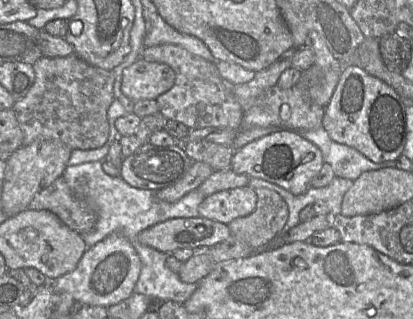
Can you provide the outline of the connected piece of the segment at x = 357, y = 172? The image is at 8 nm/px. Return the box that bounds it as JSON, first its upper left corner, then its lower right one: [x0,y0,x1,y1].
[295,126,395,181]

